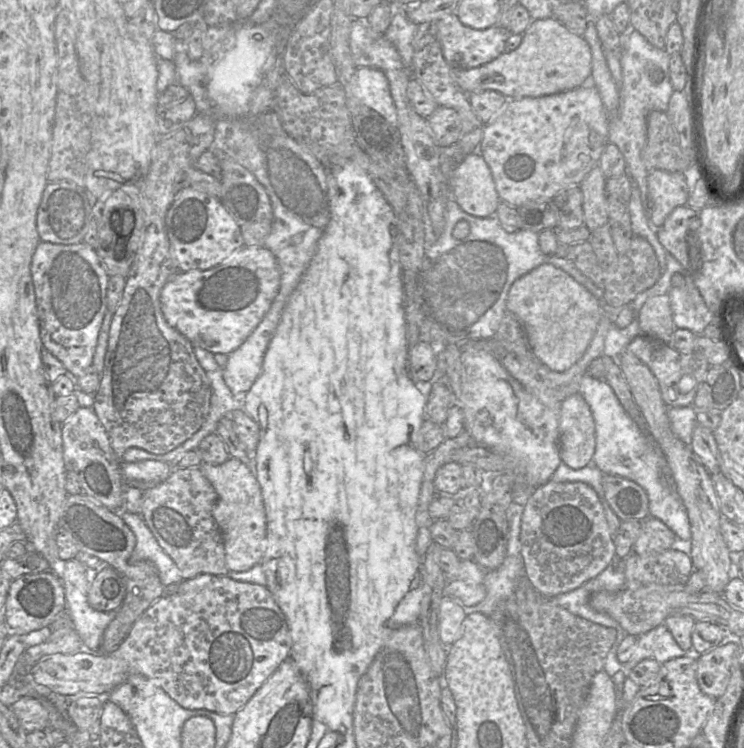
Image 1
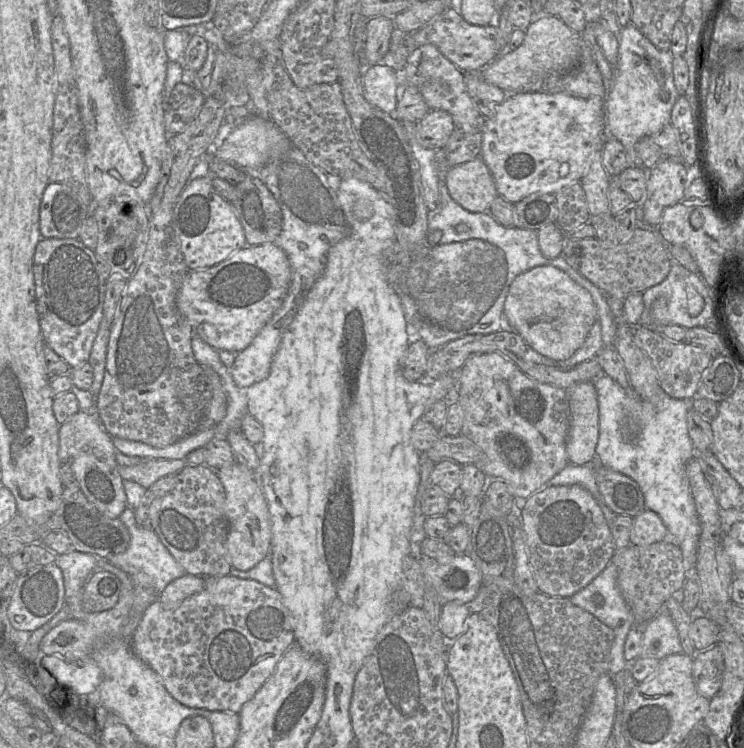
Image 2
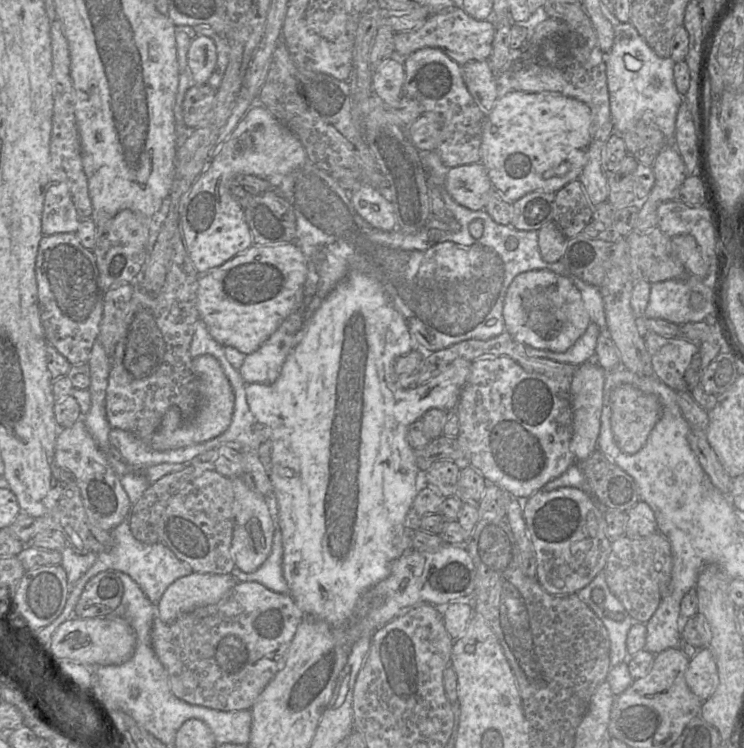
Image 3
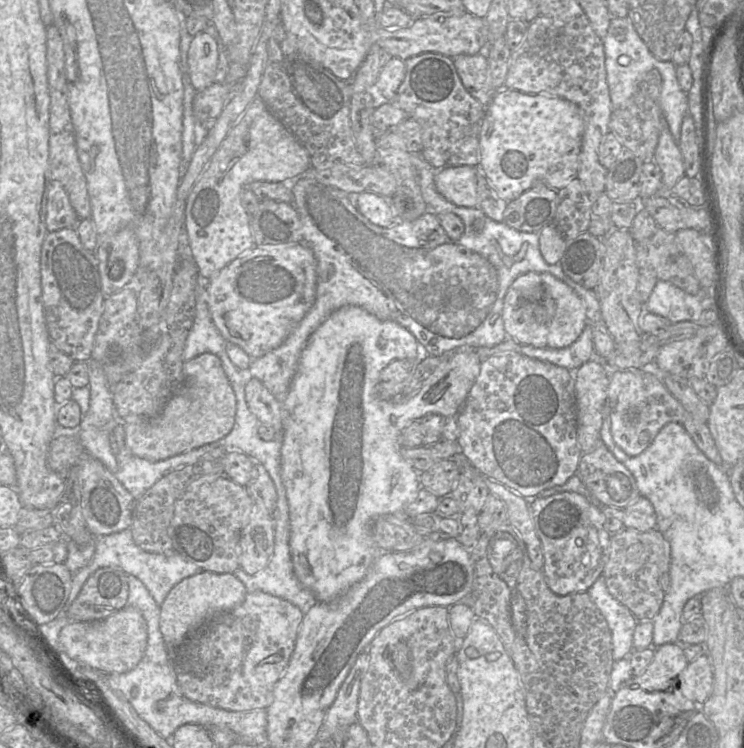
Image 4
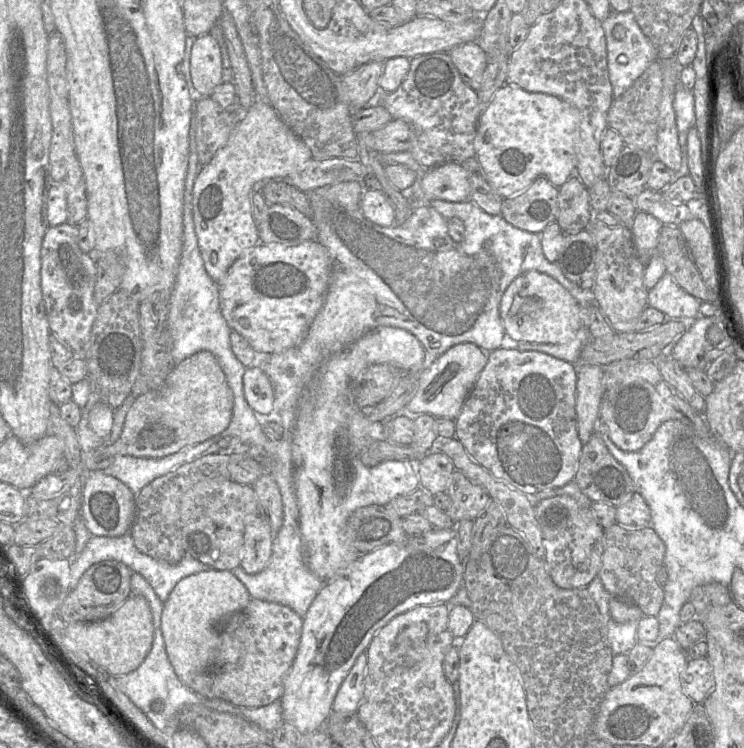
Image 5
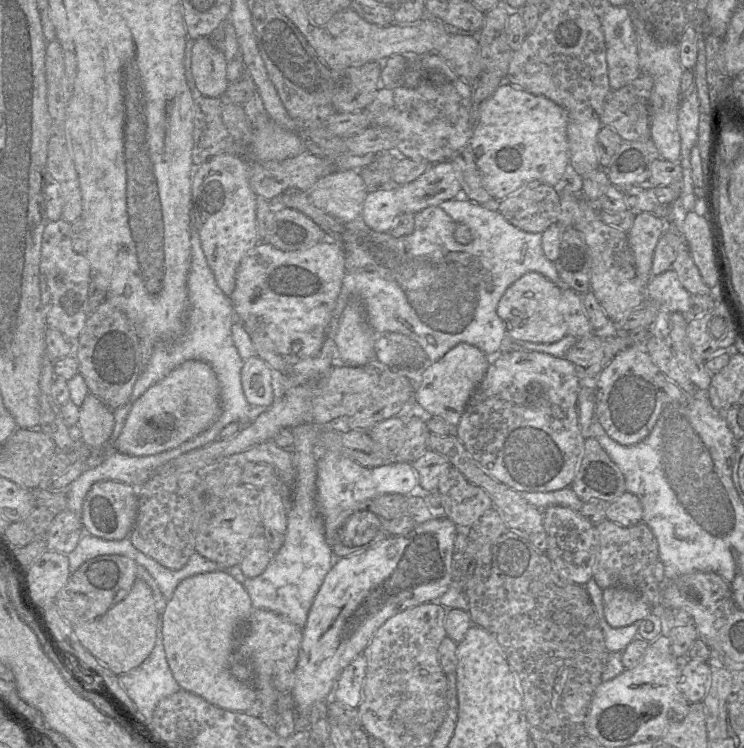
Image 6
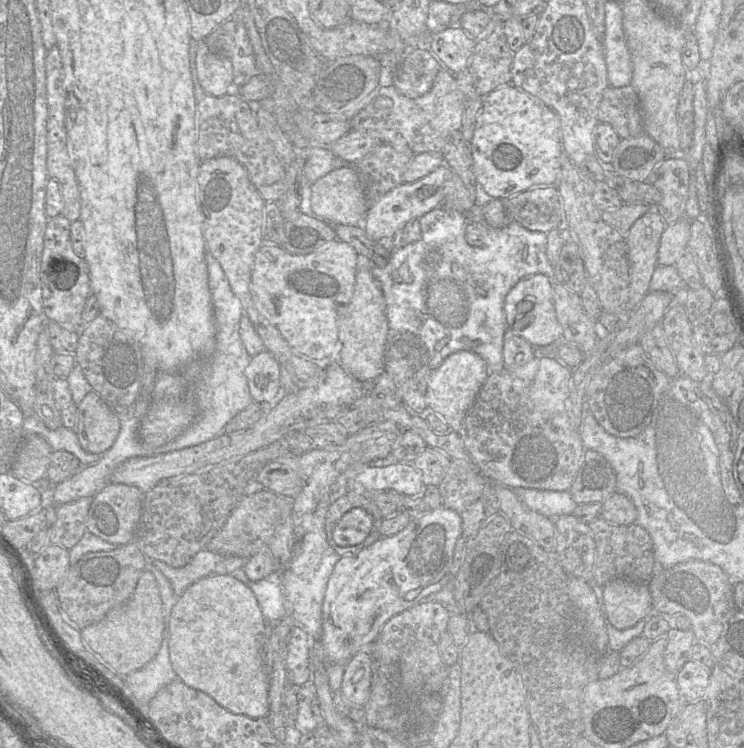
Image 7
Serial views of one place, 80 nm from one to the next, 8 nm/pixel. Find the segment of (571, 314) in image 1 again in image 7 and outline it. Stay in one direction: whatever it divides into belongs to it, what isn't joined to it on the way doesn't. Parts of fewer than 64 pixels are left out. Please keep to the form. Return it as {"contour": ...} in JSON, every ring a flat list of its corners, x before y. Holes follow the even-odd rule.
{"contour":[[537,273,519,280,504,300,506,329,524,338,534,347,544,347,562,341,562,328,557,320,552,291,553,281]]}

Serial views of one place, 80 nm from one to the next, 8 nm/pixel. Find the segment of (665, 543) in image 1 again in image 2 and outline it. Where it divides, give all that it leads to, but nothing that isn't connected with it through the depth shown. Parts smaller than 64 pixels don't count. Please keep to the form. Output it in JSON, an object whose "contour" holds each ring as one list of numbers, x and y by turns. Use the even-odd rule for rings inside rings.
{"contour":[[645,508,634,517,630,534,631,544,650,545,666,540,668,536,668,530,657,513]]}

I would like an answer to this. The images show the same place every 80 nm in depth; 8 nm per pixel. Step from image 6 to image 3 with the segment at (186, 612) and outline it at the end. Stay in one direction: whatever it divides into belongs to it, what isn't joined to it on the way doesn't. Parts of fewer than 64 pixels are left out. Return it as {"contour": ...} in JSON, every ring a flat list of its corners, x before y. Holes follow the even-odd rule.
{"contour":[[192,572,171,583,156,605,157,616,170,623,201,605,215,604,237,584,231,574]]}

